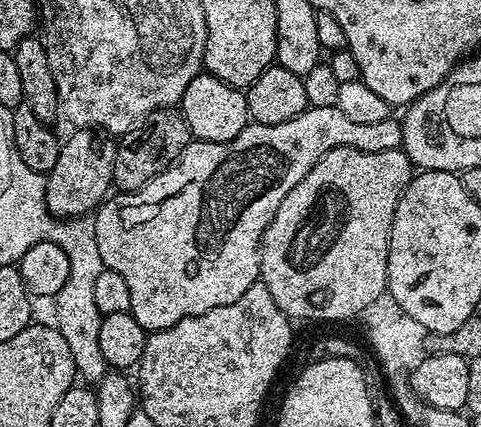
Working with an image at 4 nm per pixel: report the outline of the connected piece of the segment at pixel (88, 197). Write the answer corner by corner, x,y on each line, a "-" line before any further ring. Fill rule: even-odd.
78,129
70,134
74,135
64,139
56,165
45,176
49,210
64,220
89,216
111,194
114,182
115,144
101,143
90,129

